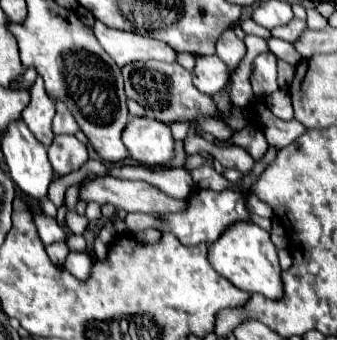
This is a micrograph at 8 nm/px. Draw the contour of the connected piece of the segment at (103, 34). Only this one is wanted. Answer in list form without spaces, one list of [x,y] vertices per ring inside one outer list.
[[[96,21],[92,27],[96,39],[100,45],[108,51],[108,55],[120,65],[128,65],[134,61],[166,61],[174,63],[178,59],[176,49],[168,49],[164,41],[156,41],[152,37],[142,37],[128,31],[118,31],[112,27],[106,27],[104,23]]]

